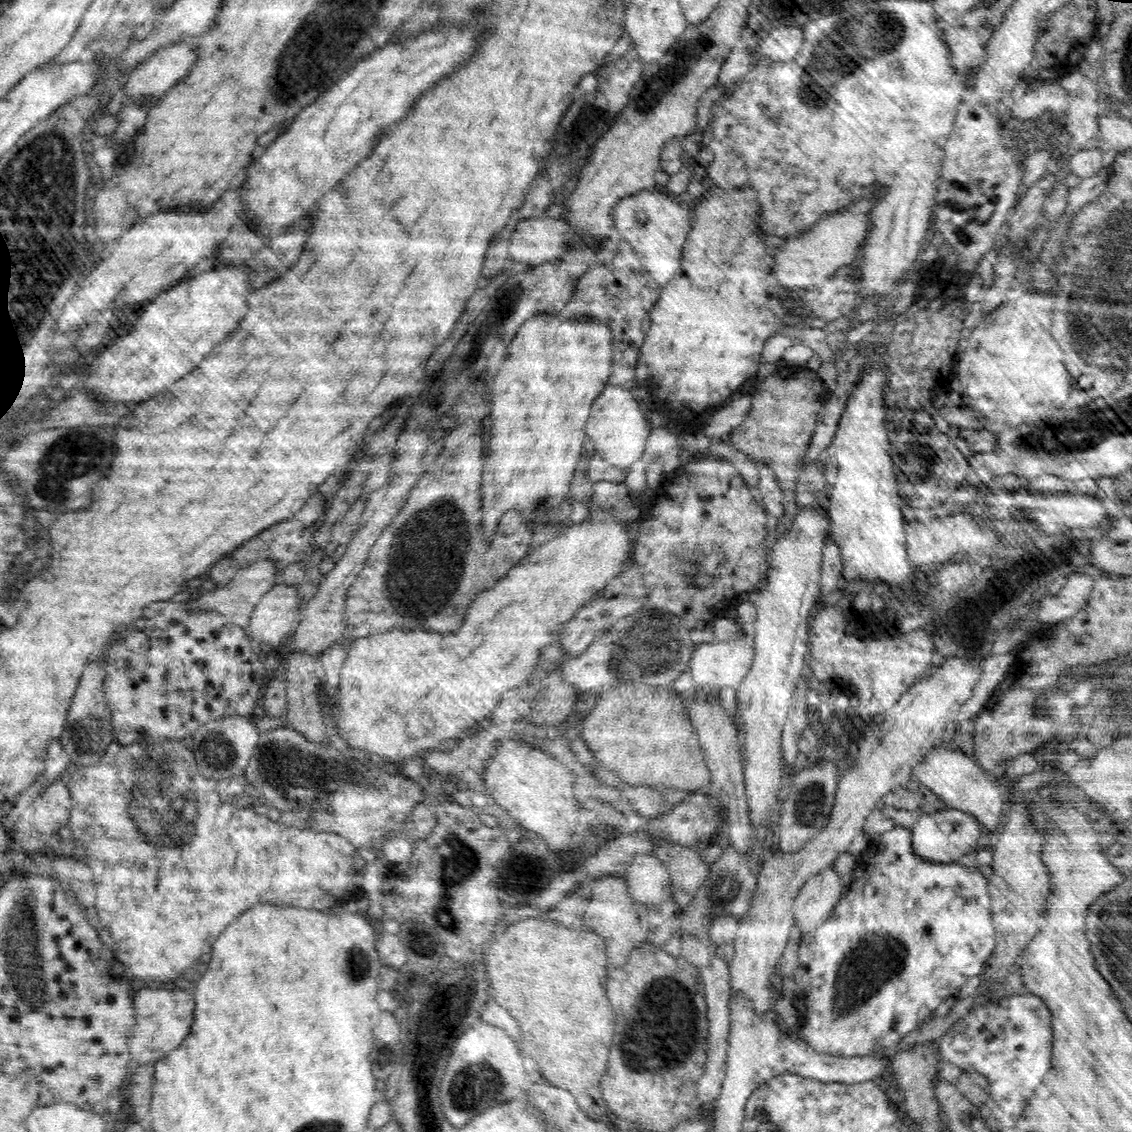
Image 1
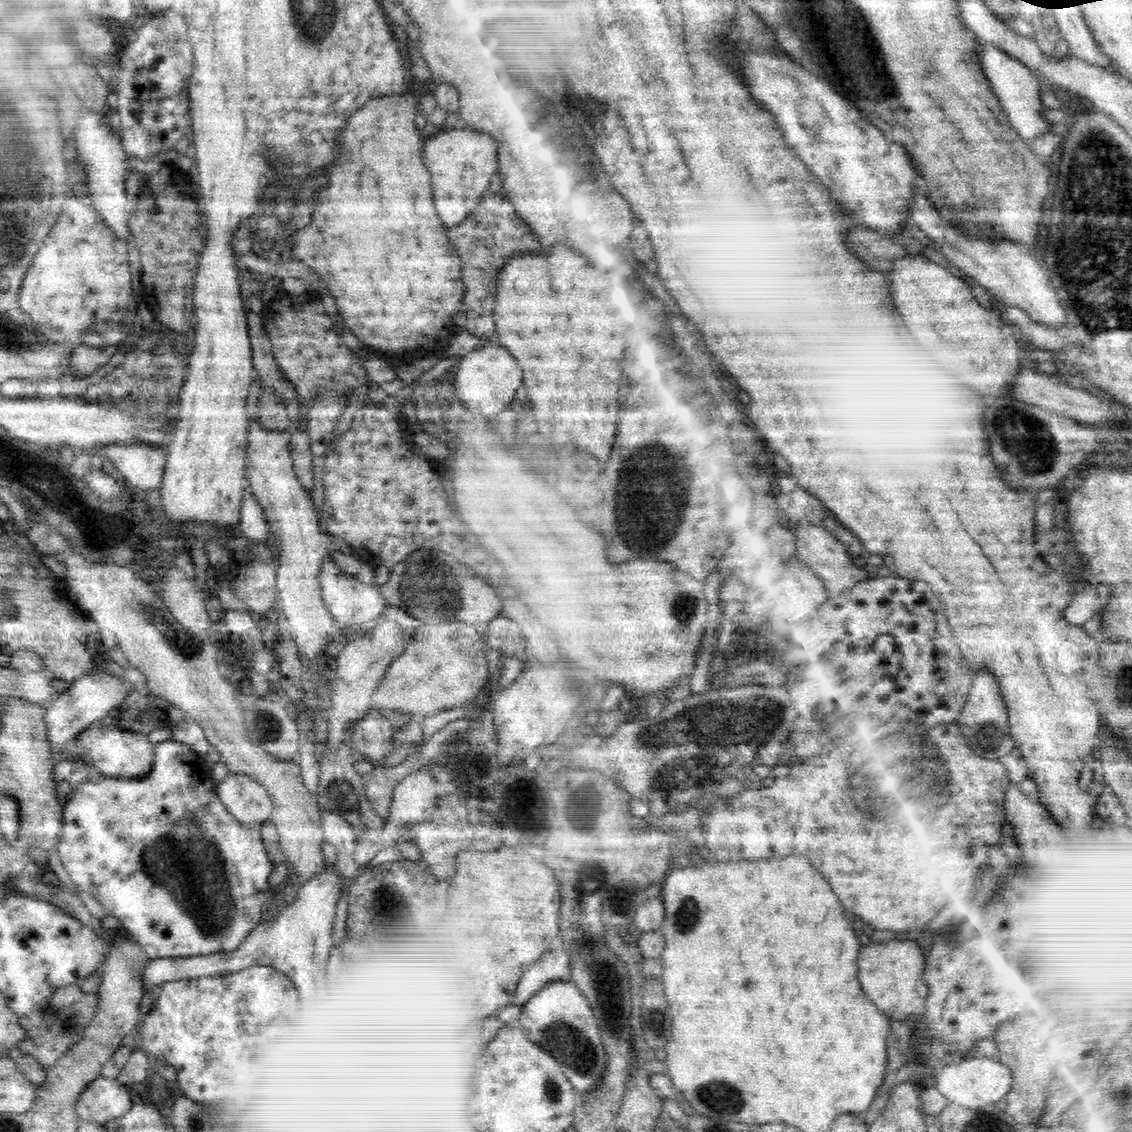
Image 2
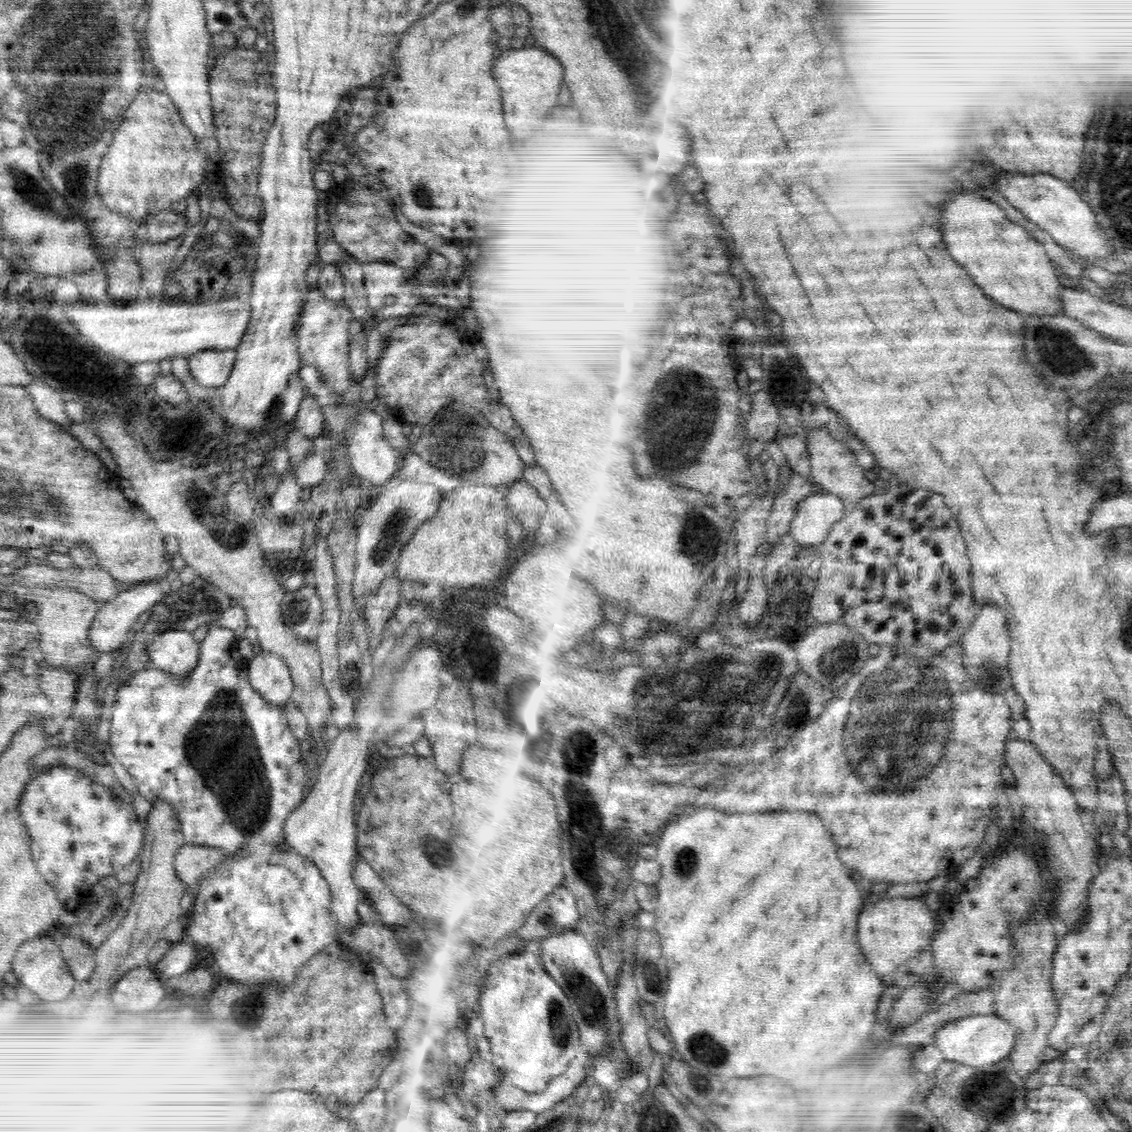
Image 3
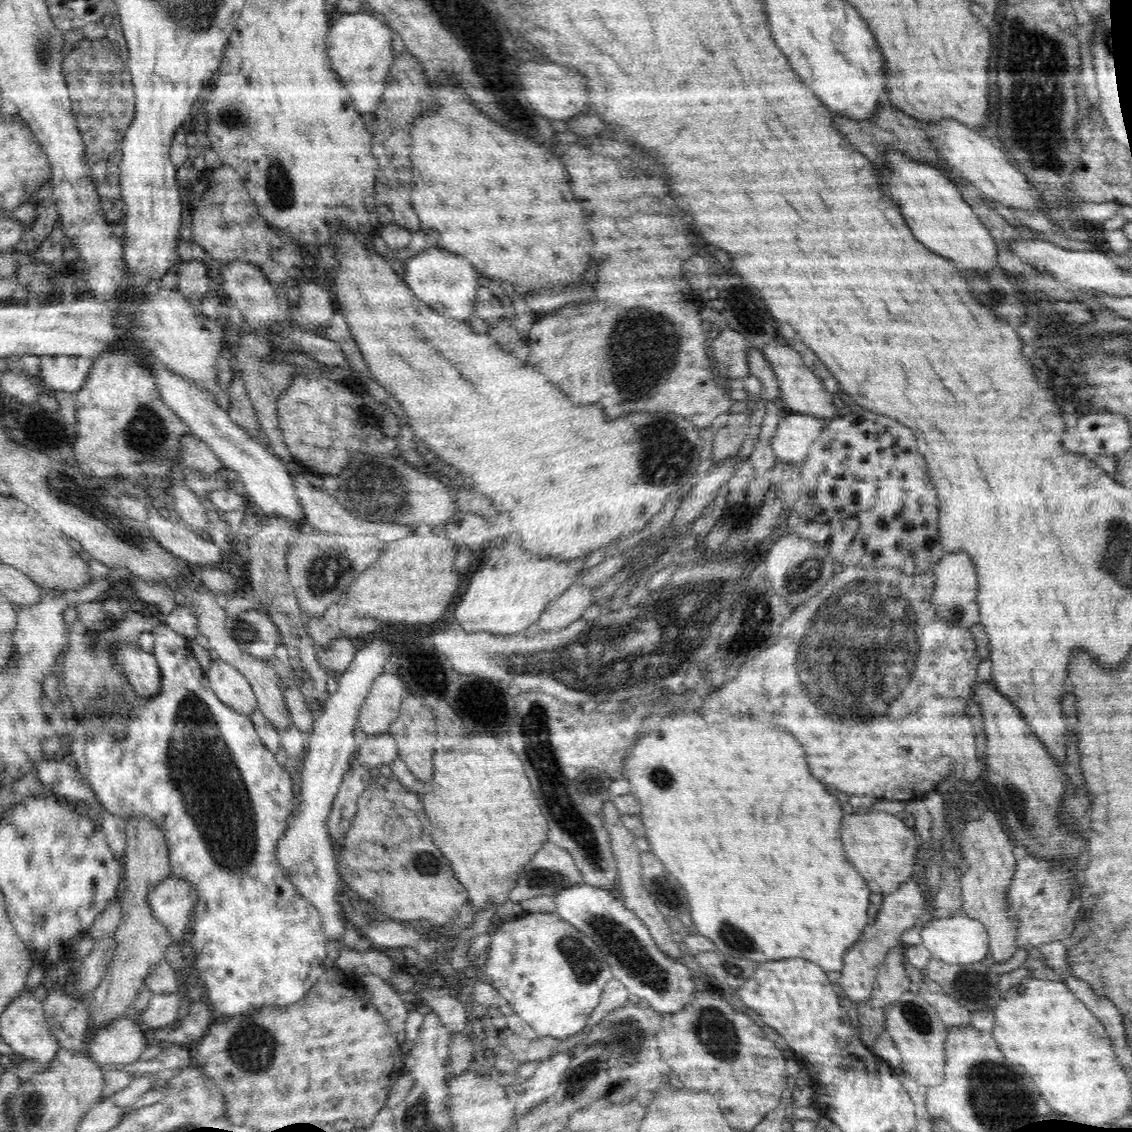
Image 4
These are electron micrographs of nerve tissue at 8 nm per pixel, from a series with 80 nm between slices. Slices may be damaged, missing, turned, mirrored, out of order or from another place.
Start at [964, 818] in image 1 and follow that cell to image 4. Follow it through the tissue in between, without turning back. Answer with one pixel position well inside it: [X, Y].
[141, 672]

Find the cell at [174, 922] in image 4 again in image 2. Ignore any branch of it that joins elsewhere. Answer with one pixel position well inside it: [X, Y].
[296, 943]

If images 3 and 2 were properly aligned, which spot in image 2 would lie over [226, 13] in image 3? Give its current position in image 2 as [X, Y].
[147, 126]

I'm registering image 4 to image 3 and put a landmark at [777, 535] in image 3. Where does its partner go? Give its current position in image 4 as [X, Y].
[756, 450]

